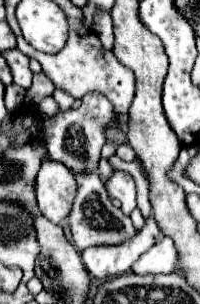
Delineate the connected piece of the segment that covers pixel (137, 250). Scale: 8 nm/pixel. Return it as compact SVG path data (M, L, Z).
M149 217L149 219L145 219L143 229L131 241L117 245L117 247L85 249L81 253L83 265L93 277L97 277L101 281L123 275L125 271L131 269L131 265L137 261L137 257L155 243L155 239L159 235L163 235L163 233L161 233L157 221L153 217Z

